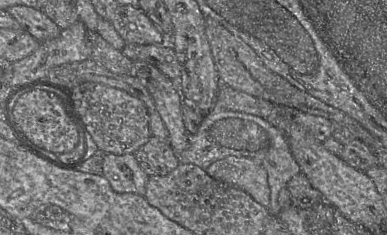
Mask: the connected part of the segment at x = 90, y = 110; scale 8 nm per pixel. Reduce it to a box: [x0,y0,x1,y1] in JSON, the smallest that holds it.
[70,82,149,154]

